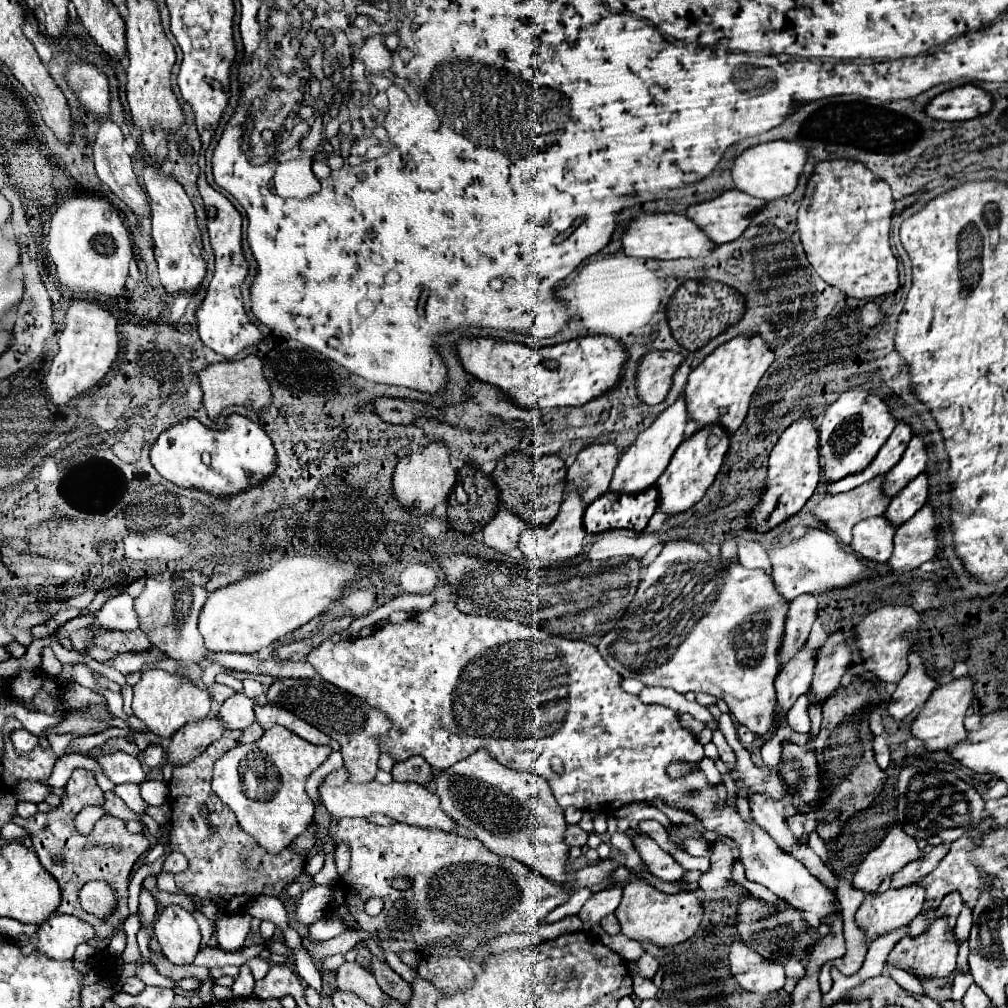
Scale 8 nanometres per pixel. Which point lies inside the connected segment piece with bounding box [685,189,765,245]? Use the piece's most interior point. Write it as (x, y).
(722, 219)

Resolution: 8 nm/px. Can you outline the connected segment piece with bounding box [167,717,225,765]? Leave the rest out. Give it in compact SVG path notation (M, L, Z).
M205 717L195 723L187 723L187 727L181 727L173 737L167 753L167 761L171 765L189 763L193 757L197 757L201 751L205 751L207 745L217 741L223 735L225 727L219 717Z

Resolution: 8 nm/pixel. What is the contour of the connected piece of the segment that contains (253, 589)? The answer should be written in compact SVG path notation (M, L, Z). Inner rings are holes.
M311 549L309 553L289 553L265 571L247 575L215 593L211 591L199 615L205 647L209 651L257 653L287 631L295 631L323 615L357 581L359 569L355 561L339 561L329 551Z

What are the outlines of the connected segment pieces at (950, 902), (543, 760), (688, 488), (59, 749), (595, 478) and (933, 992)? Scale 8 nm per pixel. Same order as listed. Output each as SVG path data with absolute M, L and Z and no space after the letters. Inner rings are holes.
M951 891L951 895L945 895L939 909L937 909L937 917L939 915L947 915L949 917L949 923L955 925L955 919L961 911L961 895L957 891Z
M437 601L429 611L411 615L401 625L387 623L369 637L343 639L337 643L325 639L319 647L309 651L307 661L325 681L365 699L371 707L381 709L391 719L393 727L387 737L379 741L379 747L381 751L391 751L395 761L421 755L431 767L447 769L477 749L485 749L495 761L509 769L529 771L547 779L561 809L577 807L581 811L613 813L627 803L651 803L659 797L677 809L697 815L705 829L717 831L723 837L733 837L741 849L741 863L745 865L747 879L765 885L791 907L811 911L821 919L839 907L837 893L827 889L797 859L783 853L757 823L747 825L737 809L729 809L727 805L719 809L719 795L703 773L693 773L681 781L671 781L667 777L665 767L669 763L693 761L697 765L703 759L703 745L693 733L681 729L675 711L663 705L645 705L639 695L625 693L621 687L623 677L607 665L591 643L561 641L561 637L543 639L543 643L555 647L555 651L539 655L537 627L507 619L465 615L455 609L453 601ZM561 681L565 681L567 687L565 695L561 695ZM553 757L563 759L561 775L551 769ZM695 789L701 791L699 797L689 795L689 791Z
M707 425L705 429L697 429L691 437L687 437L675 451L675 455L671 457L671 463L667 465L667 469L663 471L663 475L657 481L657 489L659 489L659 507L669 513L681 513L687 511L689 507L693 507L707 491L707 487L713 483L715 475L719 473L719 467L723 463L723 455L729 447L729 435L727 429L723 429L721 425Z
M73 733L63 735L50 735L48 737L48 741L51 747L54 747L54 752L60 757L64 754L69 743L78 737L79 735Z
M591 443L583 447L567 471L567 481L579 491L585 507L609 489L619 449L613 443Z
M925 983L925 995L929 995L931 999L949 999L951 997L951 983L947 987L939 987L937 983Z

